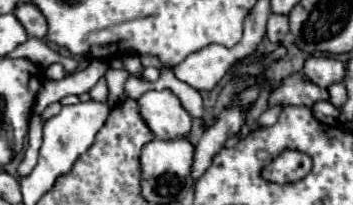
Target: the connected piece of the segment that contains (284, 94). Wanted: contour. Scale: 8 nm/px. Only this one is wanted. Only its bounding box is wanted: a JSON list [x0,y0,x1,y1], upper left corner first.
[269,72,329,108]

